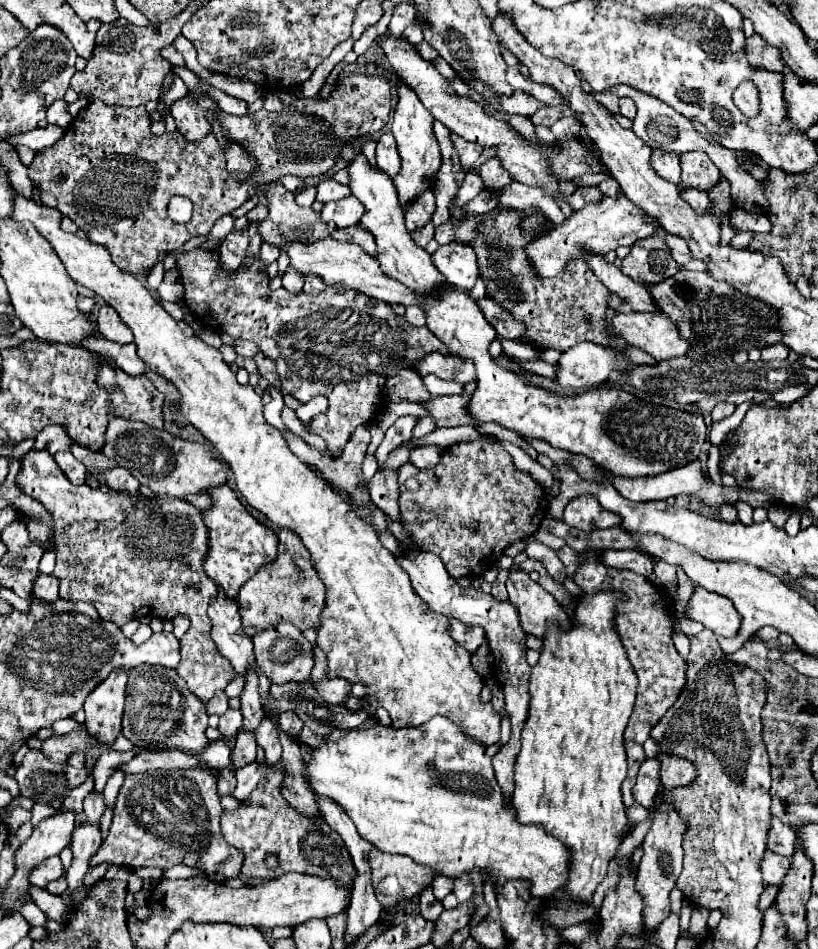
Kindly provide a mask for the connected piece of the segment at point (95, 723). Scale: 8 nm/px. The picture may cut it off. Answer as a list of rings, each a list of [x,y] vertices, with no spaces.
[[[115,669],[85,699],[85,727],[101,745],[111,745],[121,733],[121,717],[125,705],[127,671]]]

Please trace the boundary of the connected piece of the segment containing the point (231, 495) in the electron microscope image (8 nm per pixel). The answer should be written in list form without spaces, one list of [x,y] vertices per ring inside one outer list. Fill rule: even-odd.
[[[227,485],[209,489],[209,495],[213,497],[213,507],[205,511],[203,519],[205,519],[205,525],[209,527],[211,543],[209,543],[209,555],[203,567],[205,567],[205,573],[215,581],[215,585],[223,589],[225,597],[237,599],[241,585],[247,579],[251,579],[261,567],[265,567],[265,563],[275,561],[277,535],[269,527],[253,519],[249,511],[241,505],[235,491],[229,489]]]

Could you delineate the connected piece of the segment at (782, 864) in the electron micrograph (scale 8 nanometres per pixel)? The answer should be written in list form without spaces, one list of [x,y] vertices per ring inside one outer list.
[[[769,849],[765,851],[765,857],[761,859],[761,875],[763,881],[767,885],[781,885],[781,879],[787,875],[789,871],[789,859],[781,857],[781,855],[773,855],[769,853]]]

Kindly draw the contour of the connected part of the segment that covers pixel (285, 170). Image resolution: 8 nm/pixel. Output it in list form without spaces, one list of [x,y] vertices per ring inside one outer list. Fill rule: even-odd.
[[[351,73],[339,79],[337,85],[339,87],[331,89],[331,93],[323,99],[297,97],[281,113],[269,113],[265,109],[245,117],[219,113],[219,121],[227,135],[259,157],[259,173],[253,177],[255,183],[273,181],[283,175],[321,177],[337,163],[343,147],[353,145],[355,139],[371,137],[387,125],[393,97],[391,79]]]

